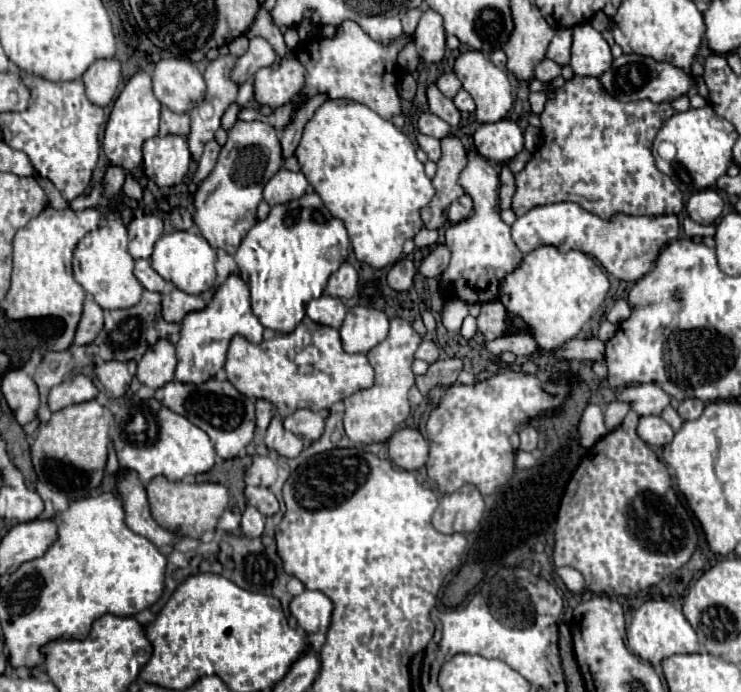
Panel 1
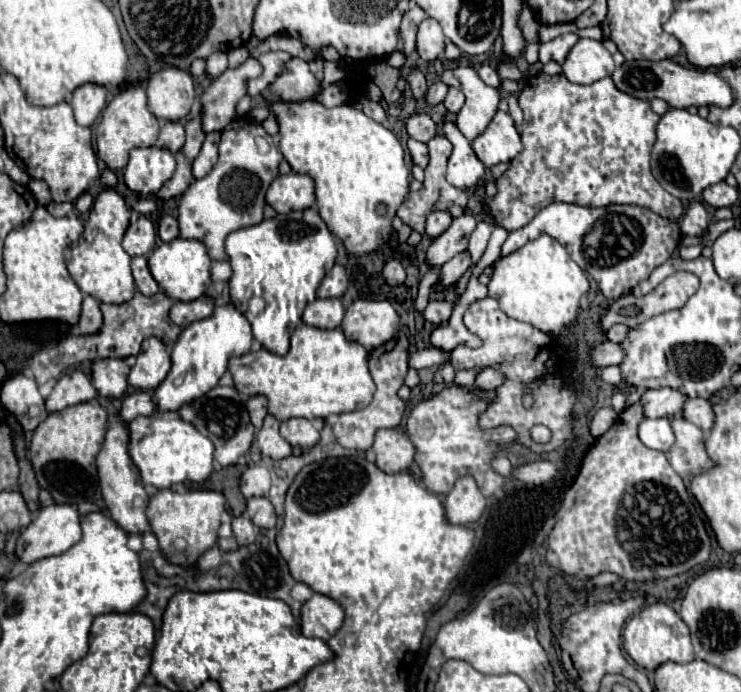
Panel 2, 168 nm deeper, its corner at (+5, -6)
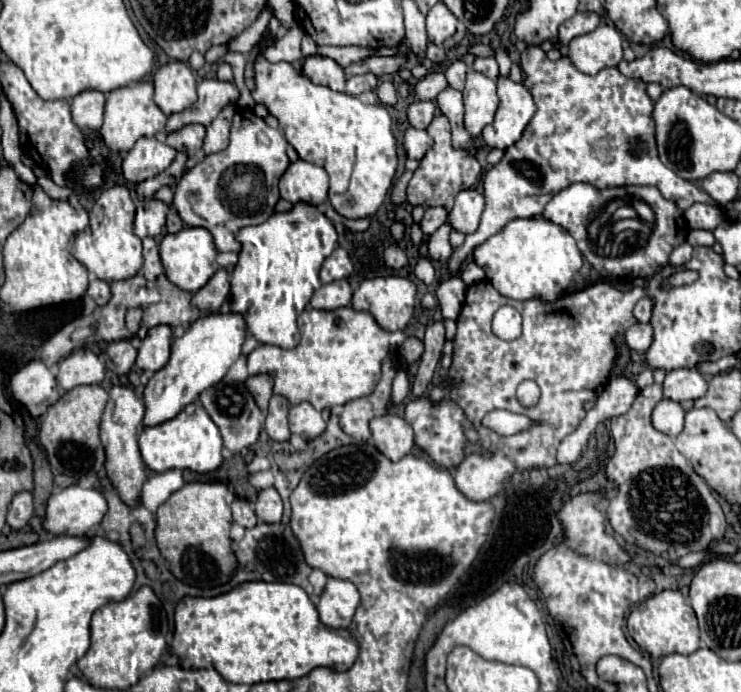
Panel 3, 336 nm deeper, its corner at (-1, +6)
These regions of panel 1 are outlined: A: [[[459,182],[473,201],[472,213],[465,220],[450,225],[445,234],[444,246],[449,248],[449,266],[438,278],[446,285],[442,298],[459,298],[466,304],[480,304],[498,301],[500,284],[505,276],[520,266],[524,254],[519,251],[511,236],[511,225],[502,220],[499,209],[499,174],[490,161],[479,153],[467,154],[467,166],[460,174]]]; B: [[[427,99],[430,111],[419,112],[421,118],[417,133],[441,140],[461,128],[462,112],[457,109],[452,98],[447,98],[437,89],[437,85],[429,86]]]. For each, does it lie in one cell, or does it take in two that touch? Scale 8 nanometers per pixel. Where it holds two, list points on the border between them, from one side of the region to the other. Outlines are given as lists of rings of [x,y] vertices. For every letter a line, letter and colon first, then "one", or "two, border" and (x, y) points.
A: one
B: two, border (429, 111), (444, 119), (453, 131)

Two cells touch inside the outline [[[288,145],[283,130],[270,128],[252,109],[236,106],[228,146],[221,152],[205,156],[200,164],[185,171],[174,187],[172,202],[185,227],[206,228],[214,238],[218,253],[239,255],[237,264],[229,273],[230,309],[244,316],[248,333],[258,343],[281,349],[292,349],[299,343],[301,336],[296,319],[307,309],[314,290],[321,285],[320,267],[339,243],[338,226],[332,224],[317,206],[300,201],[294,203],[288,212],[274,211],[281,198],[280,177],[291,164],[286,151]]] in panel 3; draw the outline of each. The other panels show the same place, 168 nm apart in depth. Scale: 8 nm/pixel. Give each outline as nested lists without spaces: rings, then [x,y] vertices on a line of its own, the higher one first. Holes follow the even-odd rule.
[[[236,106],[228,146],[221,152],[205,156],[200,164],[185,171],[174,187],[172,206],[178,212],[185,227],[206,228],[214,238],[214,245],[218,253],[234,252],[238,254],[241,249],[241,244],[236,240],[239,230],[245,226],[262,224],[272,214],[275,214],[274,206],[281,198],[280,177],[291,164],[286,151],[288,145],[283,130],[270,128],[265,120],[255,115],[252,109]]]
[[[304,201],[294,203],[288,212],[275,212],[268,220],[256,226],[245,226],[236,235],[241,244],[235,267],[229,273],[231,311],[244,316],[248,333],[262,344],[281,349],[292,349],[300,341],[296,319],[307,309],[313,292],[320,283],[319,272],[324,260],[334,252],[339,243],[338,226],[332,224],[317,206]]]

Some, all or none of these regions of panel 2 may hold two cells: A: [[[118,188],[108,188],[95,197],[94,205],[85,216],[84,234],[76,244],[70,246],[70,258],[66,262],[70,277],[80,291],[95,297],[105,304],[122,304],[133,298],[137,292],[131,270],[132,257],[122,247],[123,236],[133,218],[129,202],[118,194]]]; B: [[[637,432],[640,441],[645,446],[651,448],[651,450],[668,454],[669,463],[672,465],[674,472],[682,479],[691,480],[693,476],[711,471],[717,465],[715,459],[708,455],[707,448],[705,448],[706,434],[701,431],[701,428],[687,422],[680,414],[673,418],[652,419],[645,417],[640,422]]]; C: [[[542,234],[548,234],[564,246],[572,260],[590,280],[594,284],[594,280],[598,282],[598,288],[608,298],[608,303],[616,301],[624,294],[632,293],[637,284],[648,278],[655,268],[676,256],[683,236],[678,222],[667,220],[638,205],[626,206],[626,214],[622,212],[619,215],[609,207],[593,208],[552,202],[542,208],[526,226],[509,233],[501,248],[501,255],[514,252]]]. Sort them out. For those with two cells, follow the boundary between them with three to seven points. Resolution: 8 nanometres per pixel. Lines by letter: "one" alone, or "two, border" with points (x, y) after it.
A: one
B: two, border (672, 418), (670, 424), (674, 441), (667, 451), (668, 453)
C: one

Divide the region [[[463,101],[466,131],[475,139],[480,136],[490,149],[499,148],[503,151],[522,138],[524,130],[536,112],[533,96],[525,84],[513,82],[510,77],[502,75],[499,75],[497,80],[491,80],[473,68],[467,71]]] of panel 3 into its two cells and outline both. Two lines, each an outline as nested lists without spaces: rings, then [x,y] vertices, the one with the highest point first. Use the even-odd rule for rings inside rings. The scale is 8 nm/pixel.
[[[473,68],[467,71],[463,89],[464,126],[475,139],[481,135],[484,127],[494,121],[499,105],[496,81]]]
[[[499,75],[496,81],[499,99],[494,121],[484,127],[480,137],[490,149],[506,151],[516,144],[526,130],[536,105],[529,88],[523,83],[516,83],[510,77]]]

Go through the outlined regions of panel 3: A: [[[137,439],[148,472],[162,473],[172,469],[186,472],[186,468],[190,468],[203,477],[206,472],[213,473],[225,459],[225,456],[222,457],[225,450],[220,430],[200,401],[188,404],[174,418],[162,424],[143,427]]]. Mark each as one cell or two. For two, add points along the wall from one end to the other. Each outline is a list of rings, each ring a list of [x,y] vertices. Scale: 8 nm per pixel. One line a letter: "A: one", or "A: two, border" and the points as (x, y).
A: one

